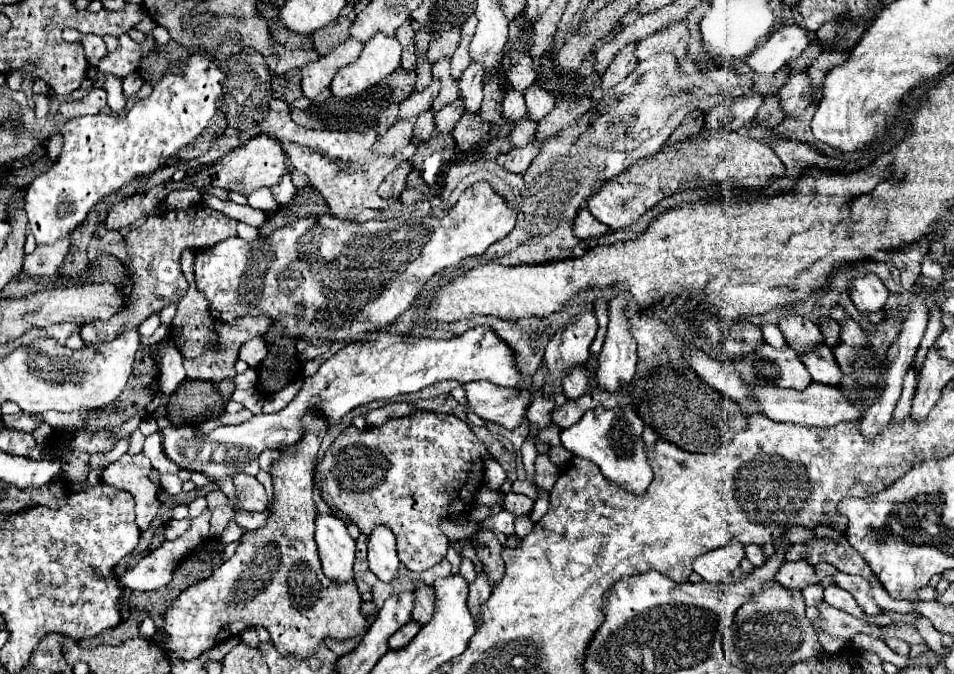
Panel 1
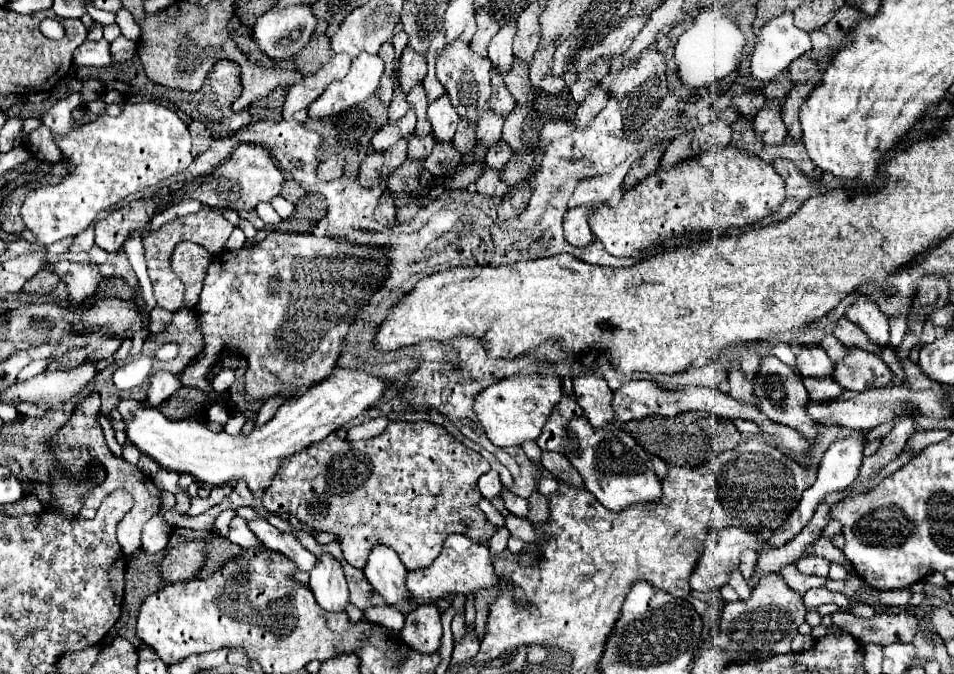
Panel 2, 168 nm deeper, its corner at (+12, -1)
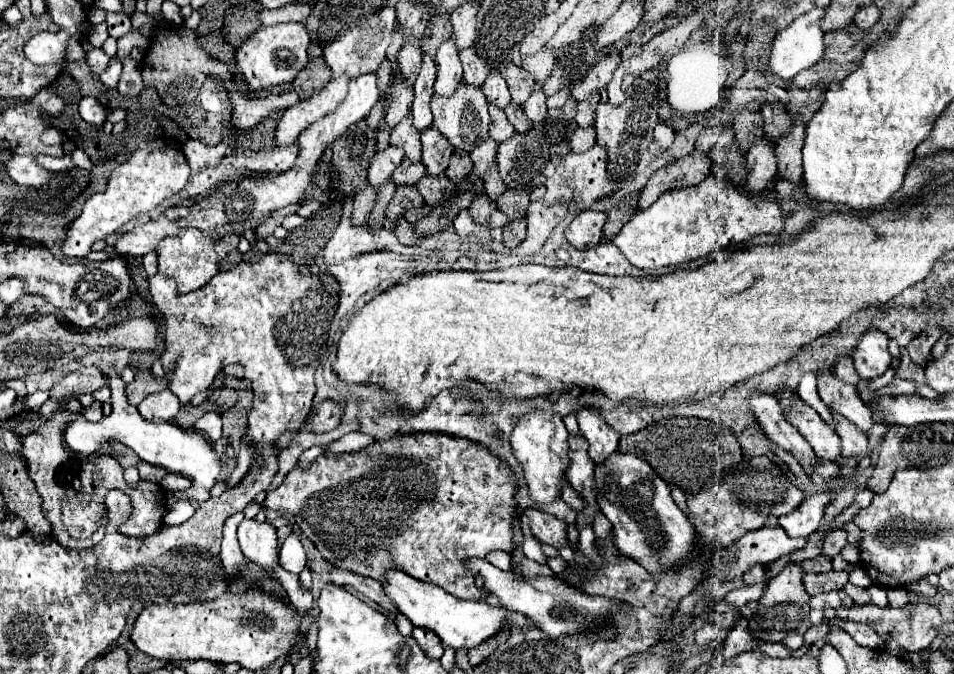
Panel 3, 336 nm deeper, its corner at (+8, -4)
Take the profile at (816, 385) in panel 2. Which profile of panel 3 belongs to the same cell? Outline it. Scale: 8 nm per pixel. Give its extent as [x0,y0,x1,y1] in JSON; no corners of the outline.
[831,413,867,459]

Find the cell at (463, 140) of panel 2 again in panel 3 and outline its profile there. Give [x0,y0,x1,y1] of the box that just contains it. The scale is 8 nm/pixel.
[445,149,473,181]

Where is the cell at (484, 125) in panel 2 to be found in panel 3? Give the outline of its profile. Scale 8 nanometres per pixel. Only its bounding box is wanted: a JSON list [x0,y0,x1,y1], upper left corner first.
[471,137,499,177]

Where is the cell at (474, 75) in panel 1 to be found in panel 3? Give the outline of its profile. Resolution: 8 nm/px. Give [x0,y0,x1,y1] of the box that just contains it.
[421,125,453,175]

